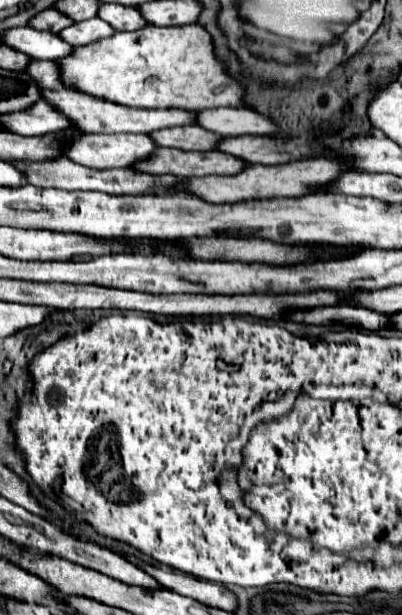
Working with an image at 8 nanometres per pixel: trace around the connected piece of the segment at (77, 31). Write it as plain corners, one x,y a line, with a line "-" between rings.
96,17
96,19
74,23
74,27
66,27
66,31
62,31
60,39
64,39
66,43
70,43
74,47
80,47
80,45
90,45
100,39
108,39
114,33
116,31
114,31
114,27
110,27
110,23

